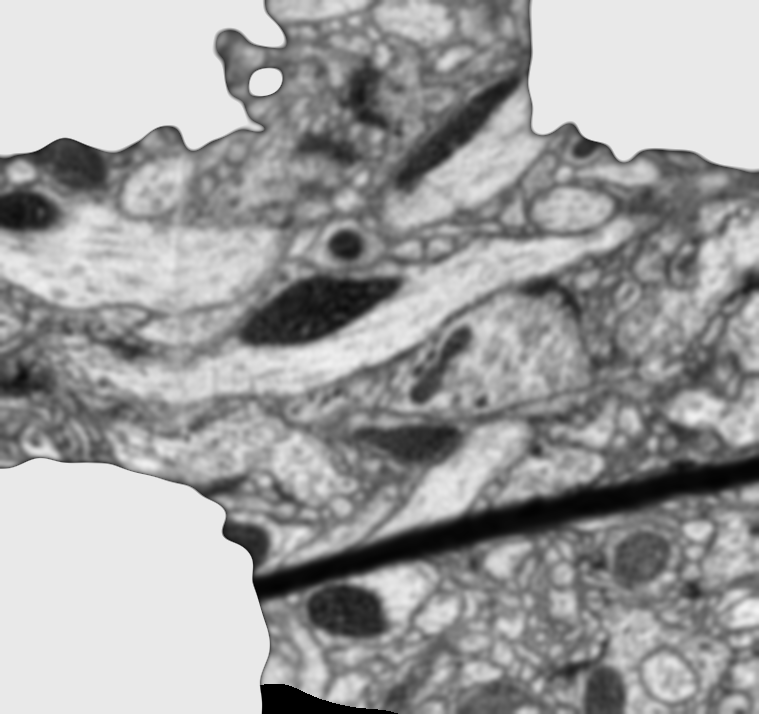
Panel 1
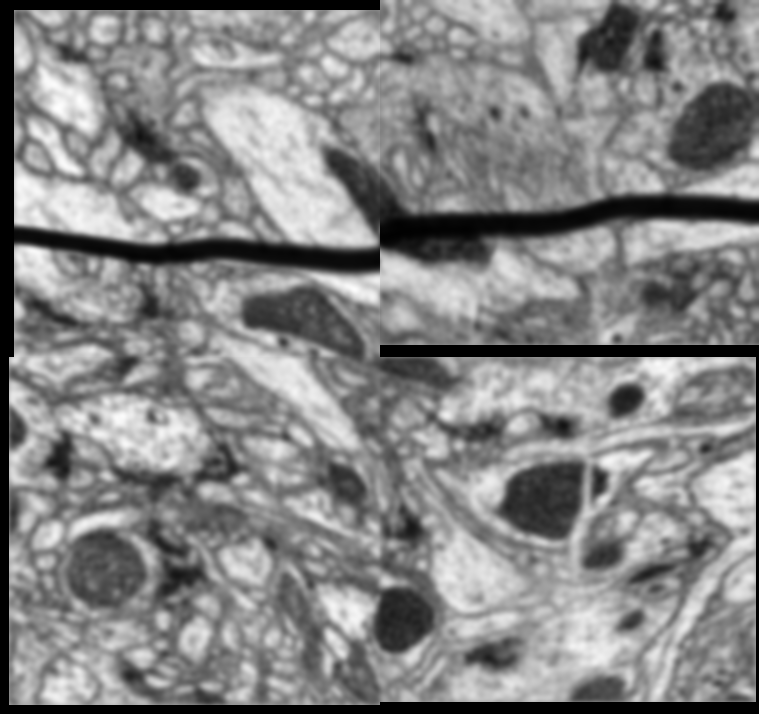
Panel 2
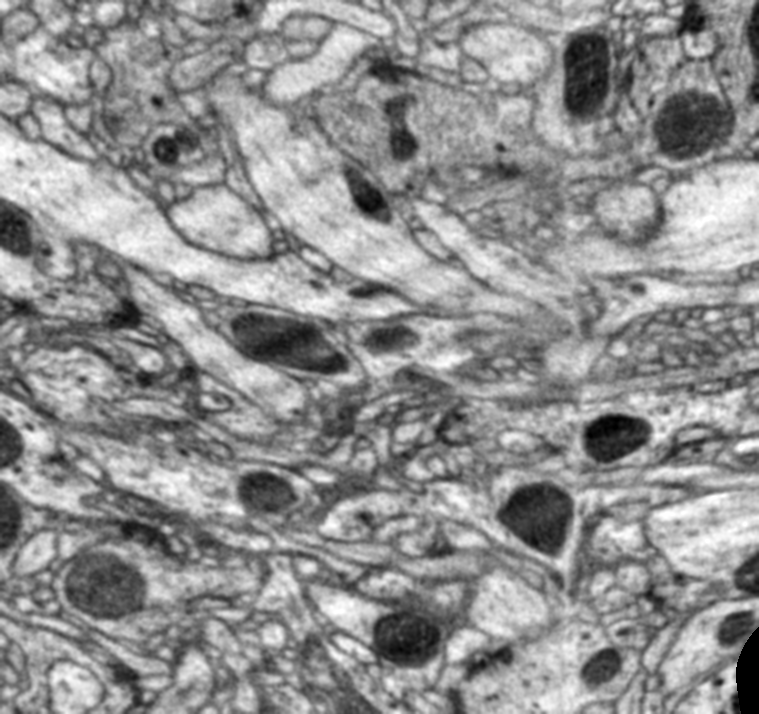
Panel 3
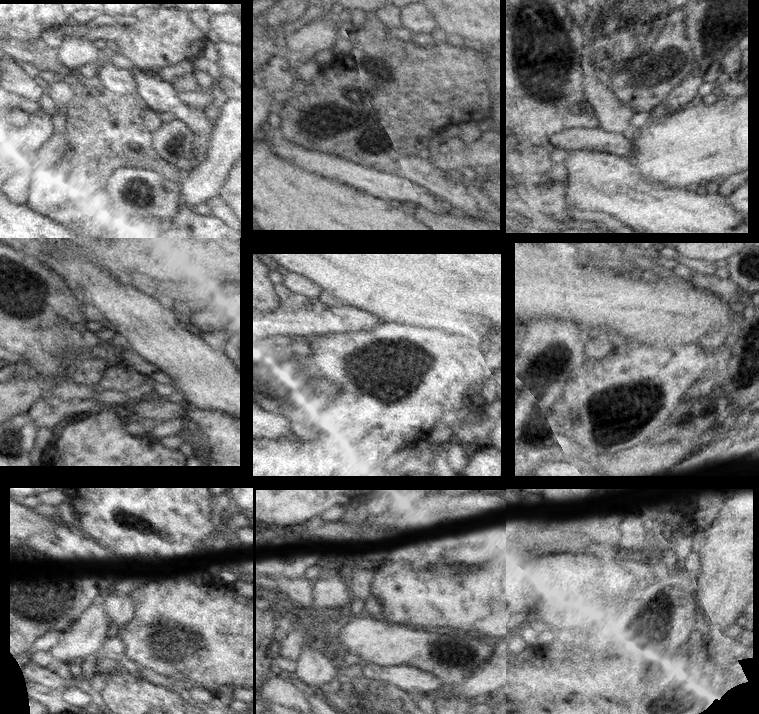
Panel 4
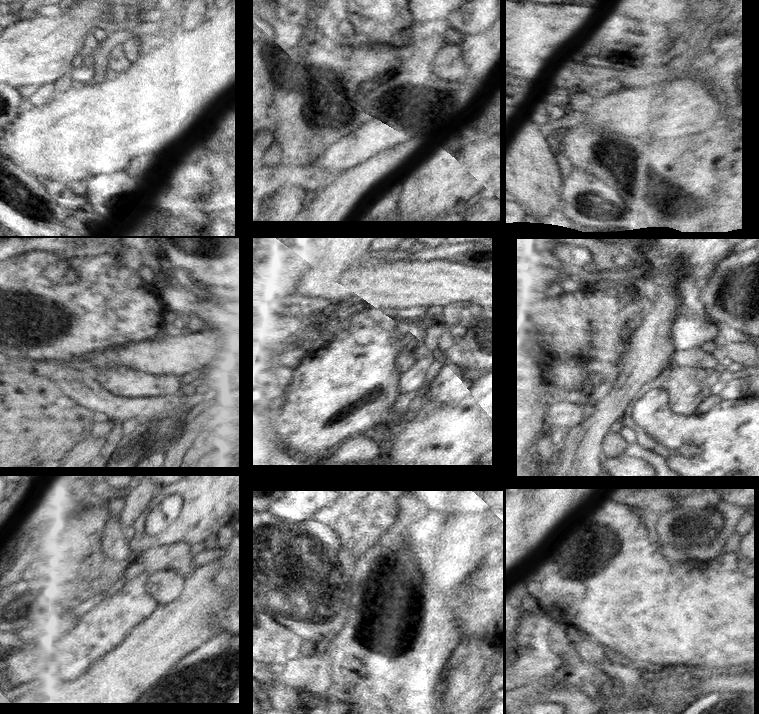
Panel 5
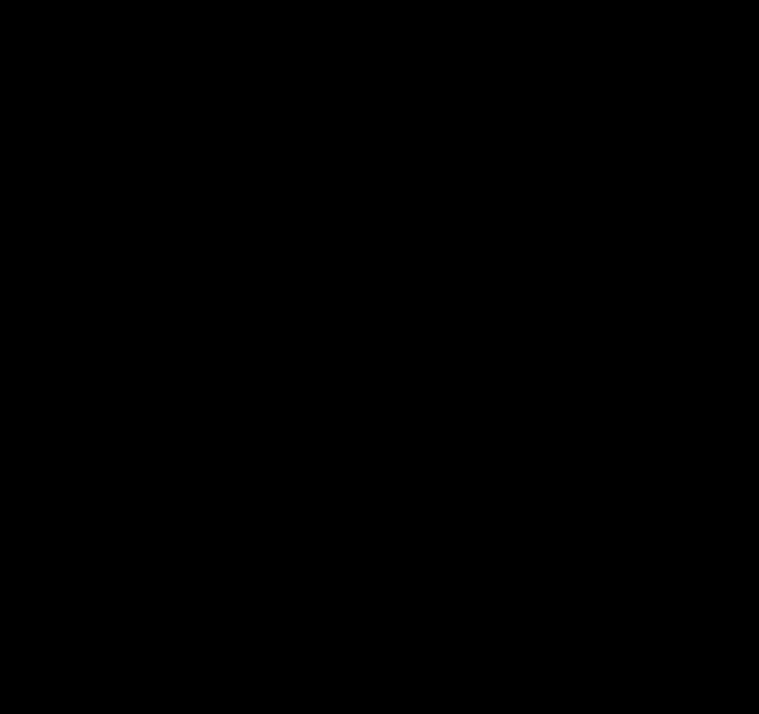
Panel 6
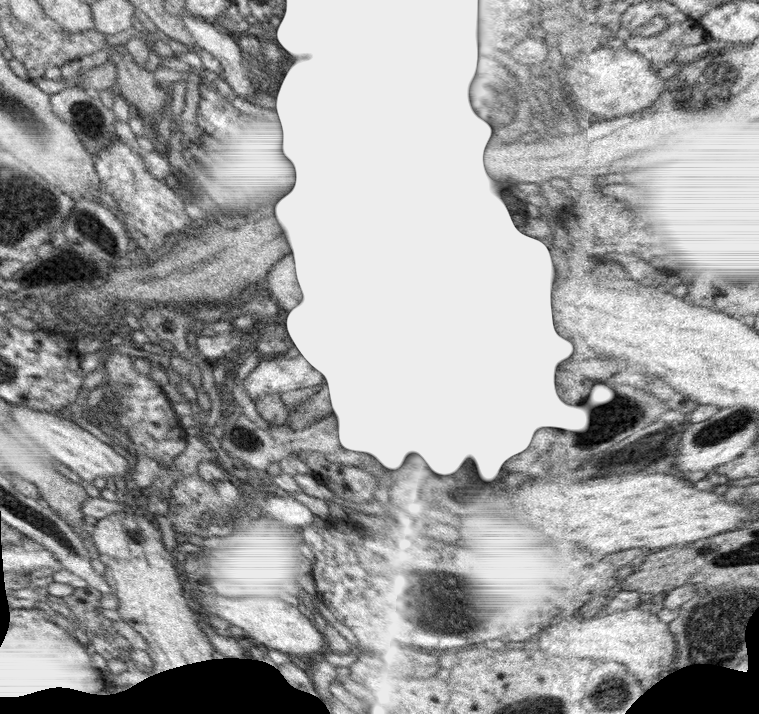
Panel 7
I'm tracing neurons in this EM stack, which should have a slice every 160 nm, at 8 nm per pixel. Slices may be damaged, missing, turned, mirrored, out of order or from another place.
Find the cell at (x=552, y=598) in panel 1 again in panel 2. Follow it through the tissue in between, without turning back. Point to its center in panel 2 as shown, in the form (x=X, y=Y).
(x=195, y=637)

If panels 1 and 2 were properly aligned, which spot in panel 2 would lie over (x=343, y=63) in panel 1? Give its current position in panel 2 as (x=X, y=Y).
(x=419, y=59)

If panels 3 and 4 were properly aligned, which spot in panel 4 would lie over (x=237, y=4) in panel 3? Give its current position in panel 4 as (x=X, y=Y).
(x=186, y=44)

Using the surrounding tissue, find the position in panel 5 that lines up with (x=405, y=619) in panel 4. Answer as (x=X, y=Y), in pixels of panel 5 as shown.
(x=126, y=330)

